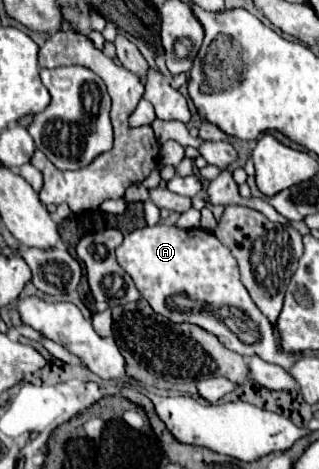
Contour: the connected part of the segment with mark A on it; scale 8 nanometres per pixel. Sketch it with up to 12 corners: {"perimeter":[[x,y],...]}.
{"perimeter":[[205,229],[131,231],[117,261],[171,321],[285,369],[235,257]]}

